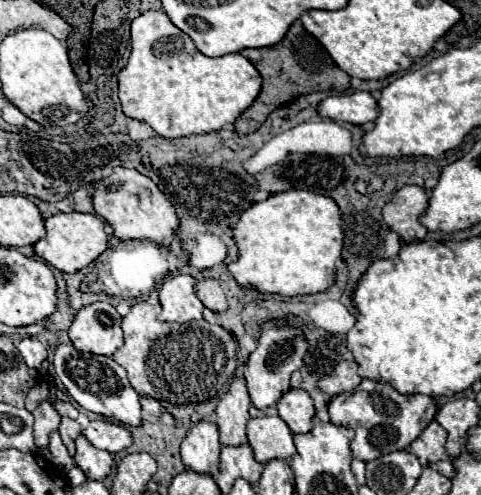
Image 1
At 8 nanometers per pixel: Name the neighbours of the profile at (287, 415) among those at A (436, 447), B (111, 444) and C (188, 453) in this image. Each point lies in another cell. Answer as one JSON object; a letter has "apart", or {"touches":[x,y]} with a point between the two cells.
{"A":"apart","B":"apart","C":"apart"}

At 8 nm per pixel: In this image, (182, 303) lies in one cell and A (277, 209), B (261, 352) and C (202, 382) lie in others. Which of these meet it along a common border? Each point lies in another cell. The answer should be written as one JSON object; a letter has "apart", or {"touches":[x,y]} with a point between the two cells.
{"A":"apart","B":"apart","C":{"touches":[171,321]}}

